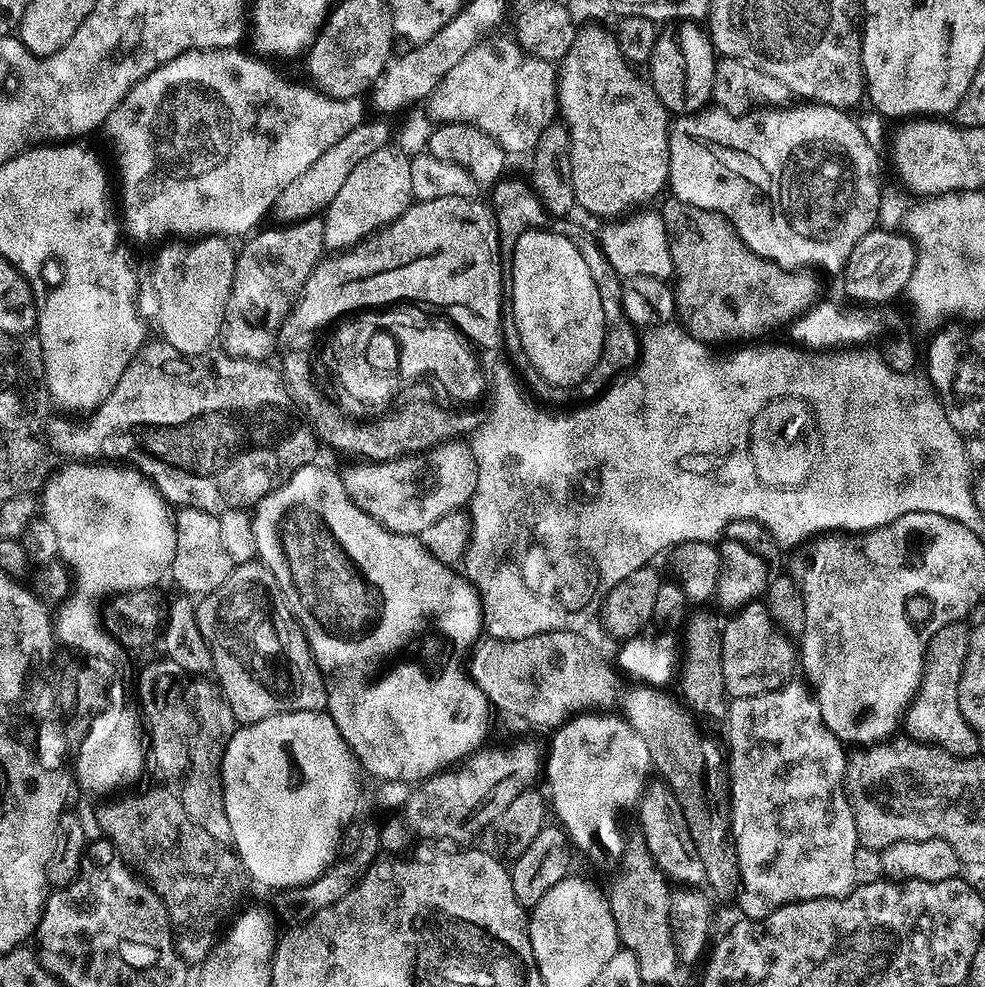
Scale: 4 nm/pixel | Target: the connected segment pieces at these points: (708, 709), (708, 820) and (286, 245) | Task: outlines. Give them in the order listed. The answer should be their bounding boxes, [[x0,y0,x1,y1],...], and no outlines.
[[680,610,727,719],[631,688,740,900],[220,216,326,362]]

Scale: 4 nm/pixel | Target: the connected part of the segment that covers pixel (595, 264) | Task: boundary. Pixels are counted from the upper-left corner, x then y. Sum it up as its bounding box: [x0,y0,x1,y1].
[558,218,641,402]

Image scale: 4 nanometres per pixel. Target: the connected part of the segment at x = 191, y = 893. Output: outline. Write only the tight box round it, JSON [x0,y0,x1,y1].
[96,787,250,966]

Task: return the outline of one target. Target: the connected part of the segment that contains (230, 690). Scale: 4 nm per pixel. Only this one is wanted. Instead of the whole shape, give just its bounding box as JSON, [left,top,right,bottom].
[196,563,328,725]

